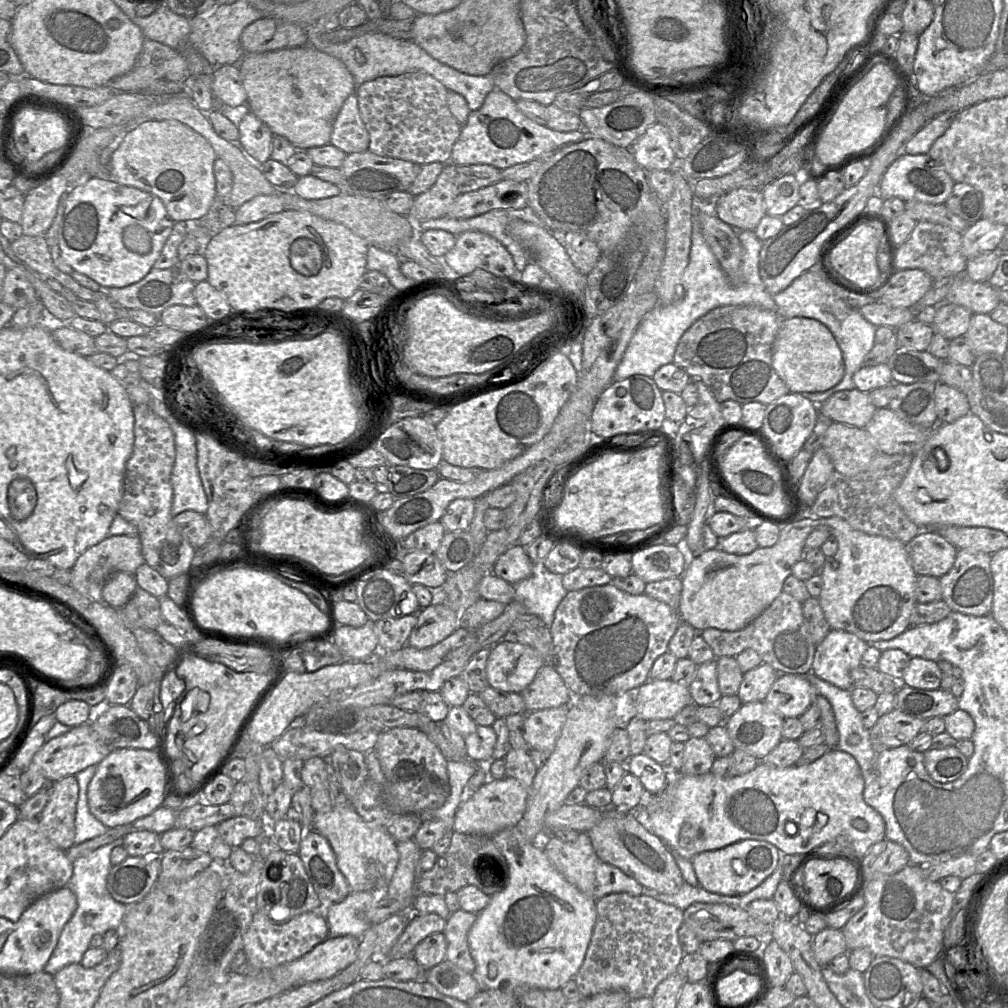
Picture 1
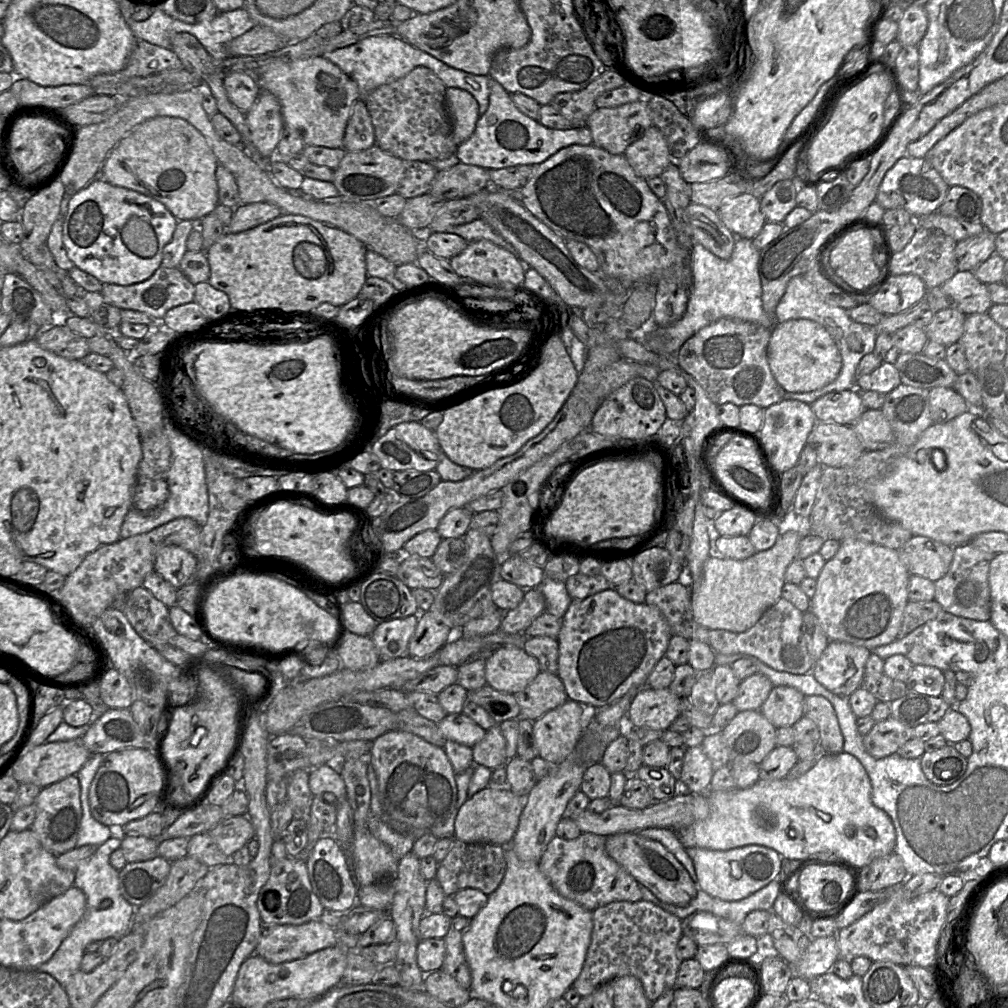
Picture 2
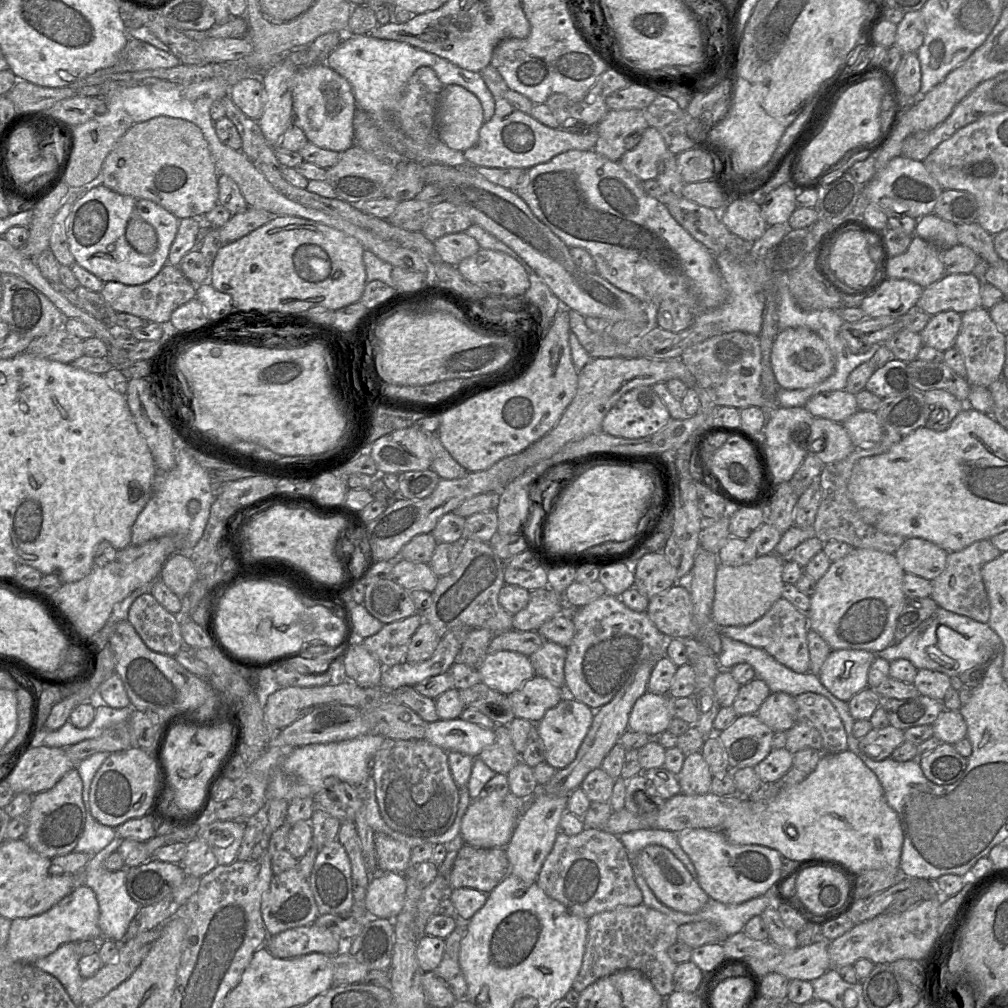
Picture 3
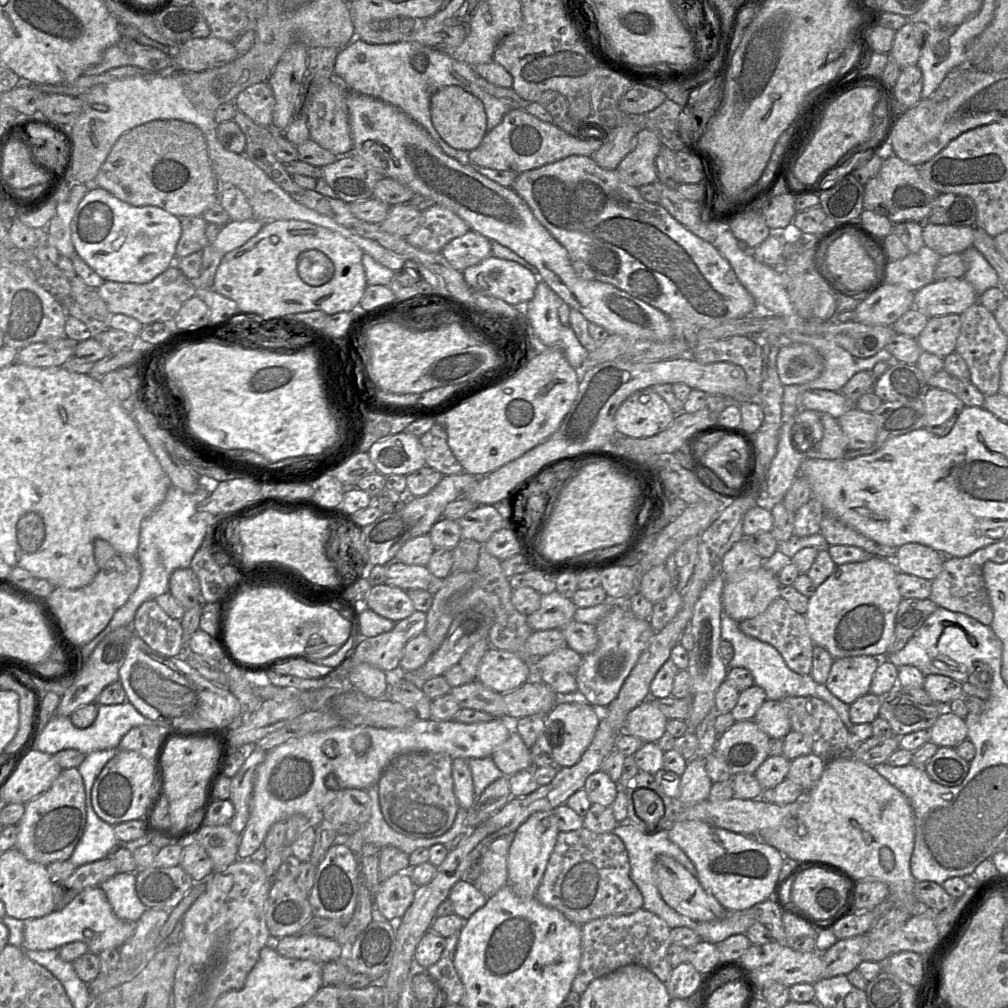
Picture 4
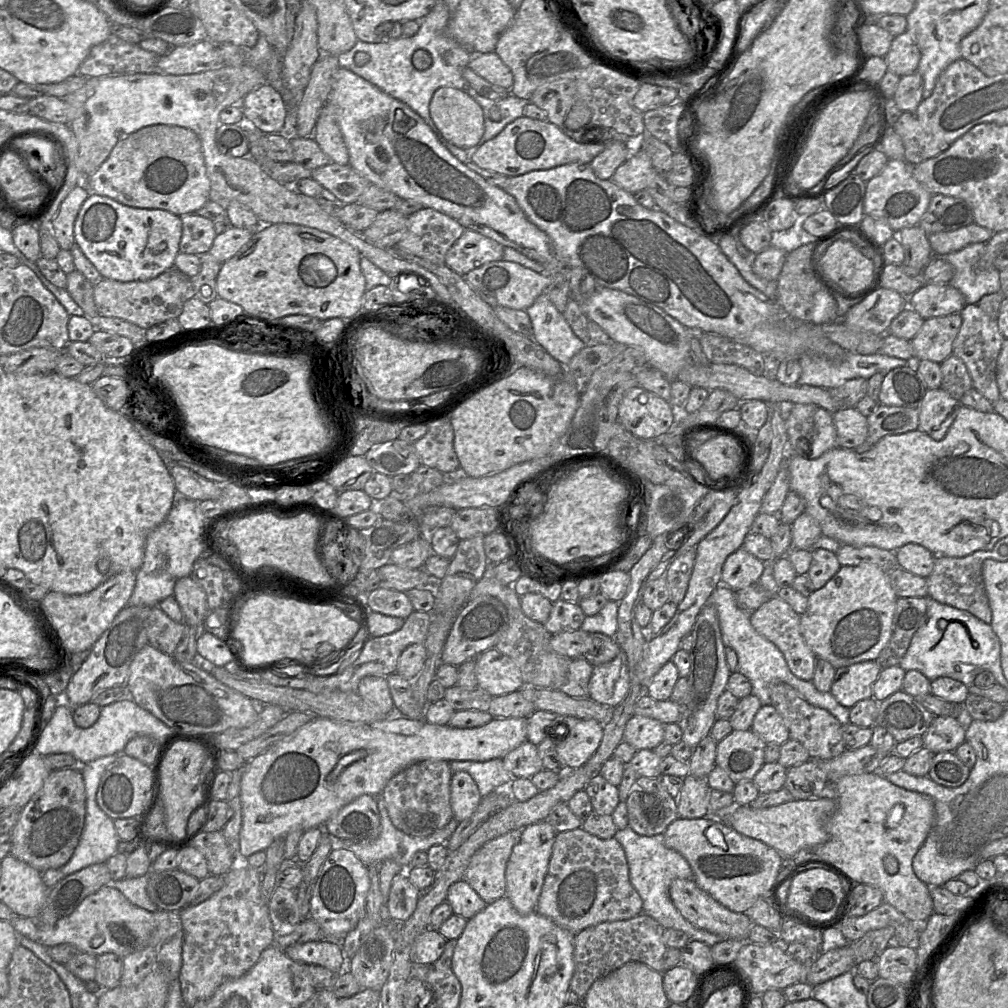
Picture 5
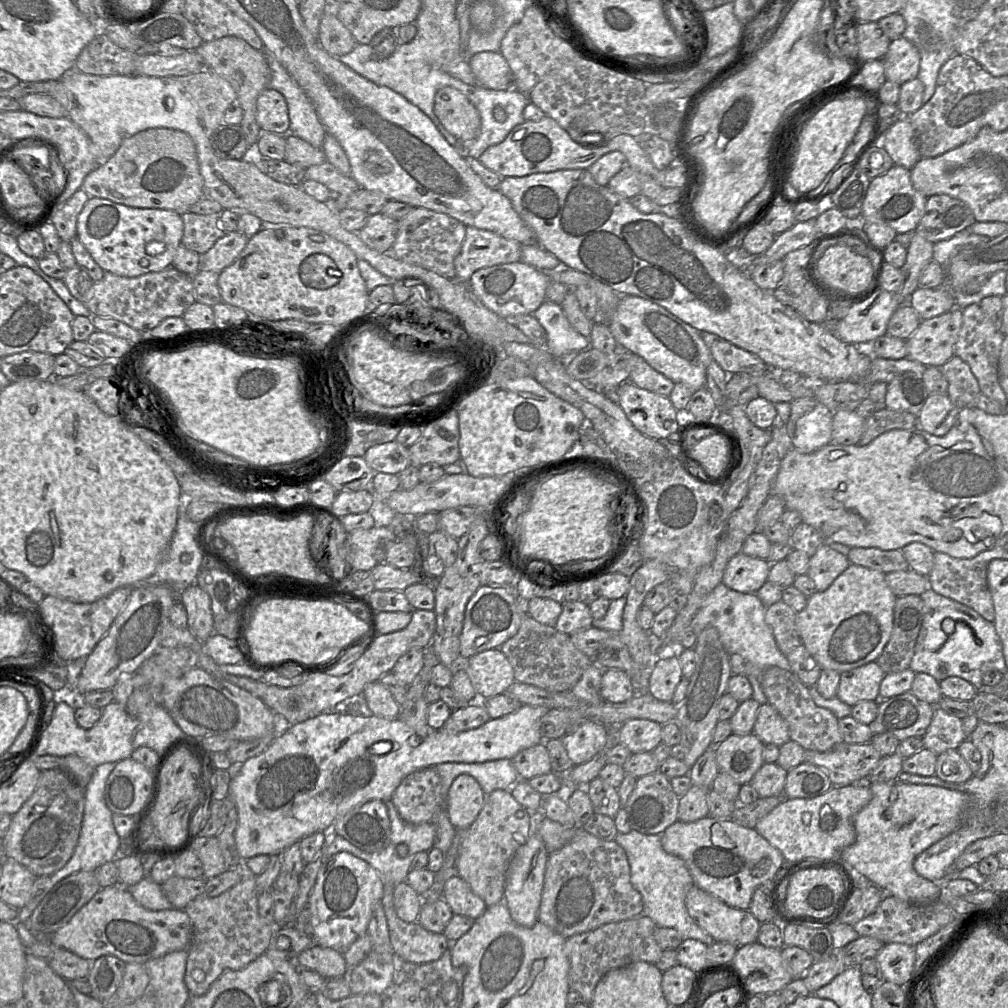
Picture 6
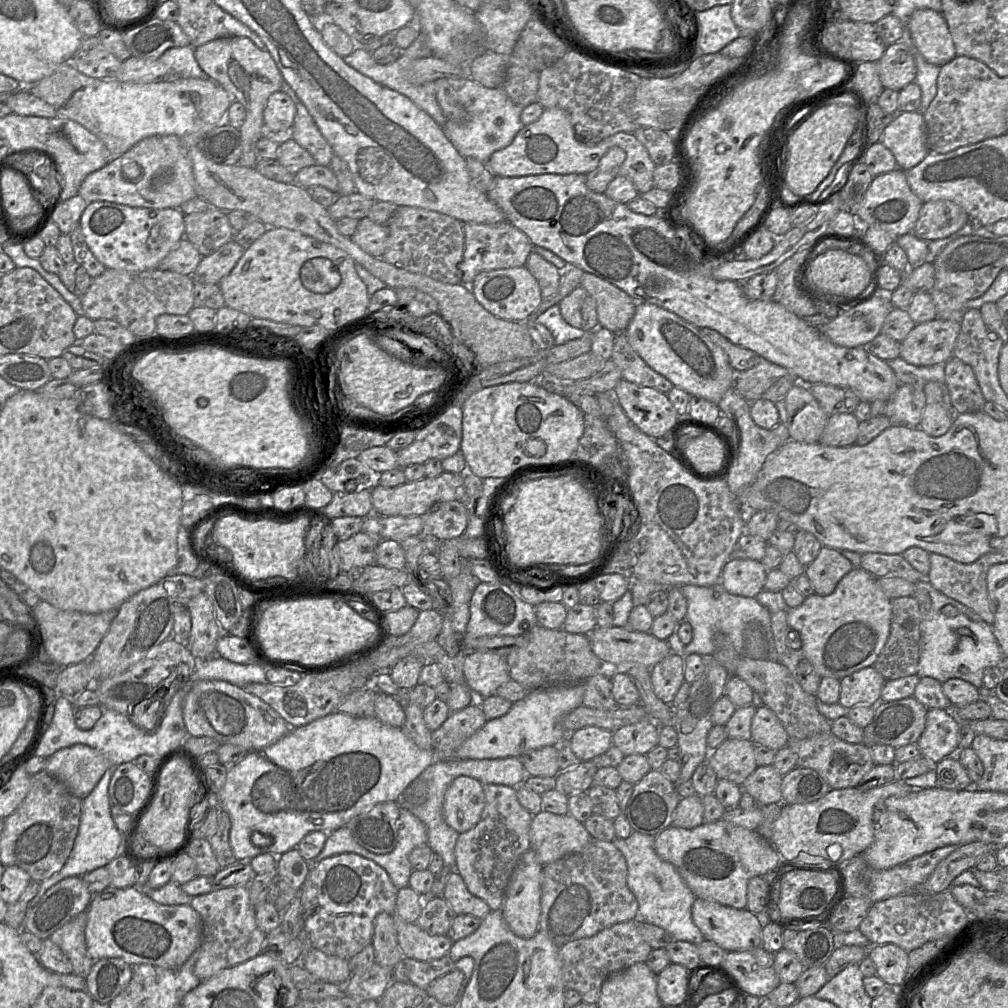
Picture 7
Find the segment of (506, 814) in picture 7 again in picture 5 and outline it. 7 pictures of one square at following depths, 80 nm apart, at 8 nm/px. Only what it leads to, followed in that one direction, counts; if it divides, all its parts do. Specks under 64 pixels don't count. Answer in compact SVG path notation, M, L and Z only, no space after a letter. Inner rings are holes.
M522 830L510 831L487 842L471 858L464 880L486 904L506 895L506 867Z

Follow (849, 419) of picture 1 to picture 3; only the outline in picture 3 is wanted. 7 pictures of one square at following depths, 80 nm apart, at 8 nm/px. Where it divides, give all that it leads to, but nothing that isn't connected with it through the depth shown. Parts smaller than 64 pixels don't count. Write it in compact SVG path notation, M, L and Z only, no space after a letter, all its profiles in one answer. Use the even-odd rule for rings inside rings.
M845 389L819 393L807 401L805 408L815 418L837 423L843 423L859 410L856 396Z

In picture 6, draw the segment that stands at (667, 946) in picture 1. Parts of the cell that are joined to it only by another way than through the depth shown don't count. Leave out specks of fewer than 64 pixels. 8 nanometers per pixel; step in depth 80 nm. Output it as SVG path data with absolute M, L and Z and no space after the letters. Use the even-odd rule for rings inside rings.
M645 915L600 926L592 931L566 939L565 954L569 960L568 984L577 991L582 1003L592 1002L594 990L601 978L613 969L625 967L633 962L644 961L656 964L662 949L654 939L656 924Z

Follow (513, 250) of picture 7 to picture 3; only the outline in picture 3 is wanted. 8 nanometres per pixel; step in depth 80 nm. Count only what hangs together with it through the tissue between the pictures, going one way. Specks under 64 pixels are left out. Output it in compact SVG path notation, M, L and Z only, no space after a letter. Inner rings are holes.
M464 232L447 234L435 240L433 244L438 257L455 266L481 249L476 239Z

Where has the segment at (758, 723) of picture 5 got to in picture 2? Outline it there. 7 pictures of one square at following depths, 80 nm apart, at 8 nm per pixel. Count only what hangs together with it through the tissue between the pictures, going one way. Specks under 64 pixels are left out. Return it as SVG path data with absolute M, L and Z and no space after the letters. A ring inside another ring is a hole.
M774 686L760 711L775 728L793 726L804 715L804 696L790 686Z

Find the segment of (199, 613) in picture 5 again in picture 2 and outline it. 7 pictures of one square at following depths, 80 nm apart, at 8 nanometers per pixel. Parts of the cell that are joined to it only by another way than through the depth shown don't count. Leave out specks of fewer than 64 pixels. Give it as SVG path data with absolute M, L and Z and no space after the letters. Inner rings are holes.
M168 545L158 550L154 571L178 589L192 579L196 565L197 558L193 553Z

